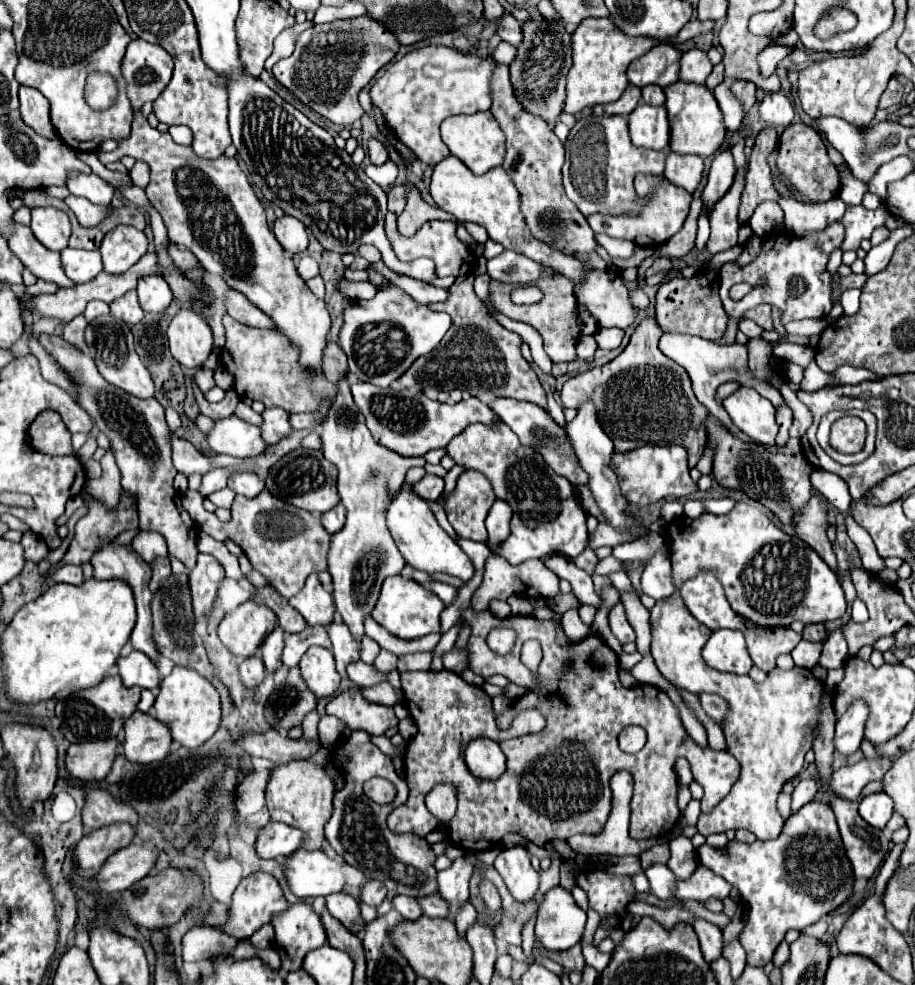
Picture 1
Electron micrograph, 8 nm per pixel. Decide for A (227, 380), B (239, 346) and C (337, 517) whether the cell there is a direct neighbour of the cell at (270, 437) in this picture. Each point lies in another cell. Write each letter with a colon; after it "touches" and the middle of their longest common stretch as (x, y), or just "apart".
A: apart
B: touches (279, 407)
C: apart

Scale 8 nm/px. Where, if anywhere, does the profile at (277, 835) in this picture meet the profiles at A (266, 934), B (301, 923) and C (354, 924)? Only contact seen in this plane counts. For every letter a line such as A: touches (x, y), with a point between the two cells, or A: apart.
A: apart
B: apart
C: apart

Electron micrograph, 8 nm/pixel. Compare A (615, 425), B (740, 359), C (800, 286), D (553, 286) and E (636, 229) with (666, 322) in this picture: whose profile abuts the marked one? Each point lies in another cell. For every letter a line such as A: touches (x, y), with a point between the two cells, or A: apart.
A: touches (655, 321)
B: touches (692, 335)
C: touches (719, 297)
D: apart
E: apart

